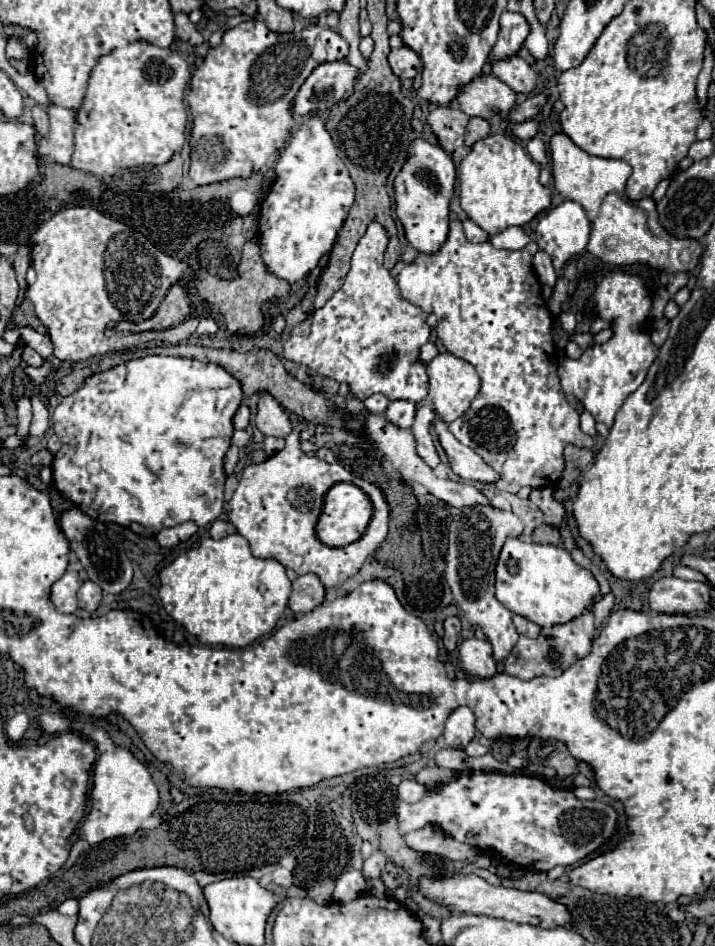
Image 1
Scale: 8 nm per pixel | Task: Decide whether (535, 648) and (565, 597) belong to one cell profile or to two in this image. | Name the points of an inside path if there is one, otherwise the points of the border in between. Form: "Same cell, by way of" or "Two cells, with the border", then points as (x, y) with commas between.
Two cells, with the border (542, 628), (567, 623), (567, 621), (571, 621), (571, 619), (581, 615), (585, 609), (592, 608)

